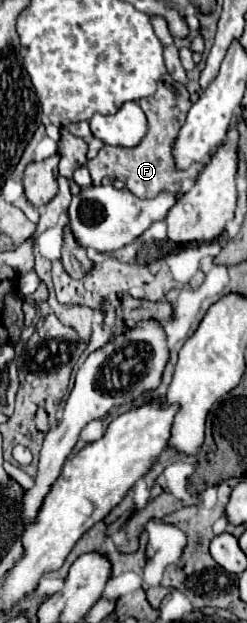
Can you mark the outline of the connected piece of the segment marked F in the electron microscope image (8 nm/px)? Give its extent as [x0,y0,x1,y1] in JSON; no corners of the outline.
[87,73,214,199]

